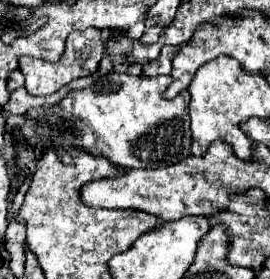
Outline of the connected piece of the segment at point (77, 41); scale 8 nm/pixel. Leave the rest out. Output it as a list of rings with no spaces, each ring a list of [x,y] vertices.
[[[88,28],[88,30],[82,30],[82,32],[70,34],[66,52],[62,54],[62,58],[58,62],[46,62],[42,58],[38,58],[38,60],[36,58],[22,58],[22,62],[18,62],[18,68],[26,78],[24,88],[34,96],[46,96],[46,94],[58,92],[62,86],[70,84],[70,80],[94,74],[100,66],[102,56],[104,56],[104,42],[102,42],[100,30]]]

